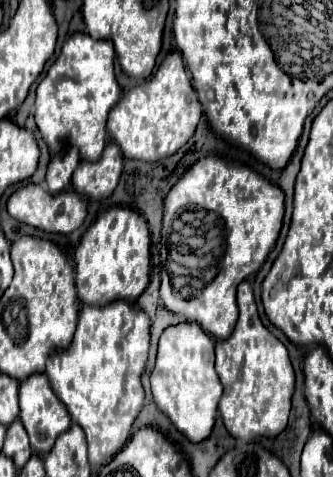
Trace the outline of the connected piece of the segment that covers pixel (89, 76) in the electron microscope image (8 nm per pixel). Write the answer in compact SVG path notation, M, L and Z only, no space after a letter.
M74 33L66 45L62 47L60 57L52 63L52 67L48 69L46 77L40 81L38 91L36 91L36 125L42 131L46 143L50 145L52 151L56 151L58 147L64 145L76 145L80 149L80 157L82 159L98 159L98 155L102 155L102 147L108 143L108 133L106 133L106 119L108 119L108 111L118 103L122 89L116 81L116 73L114 73L114 59L116 59L116 51L114 51L114 43L110 39L100 39L94 41L90 35L86 33Z

